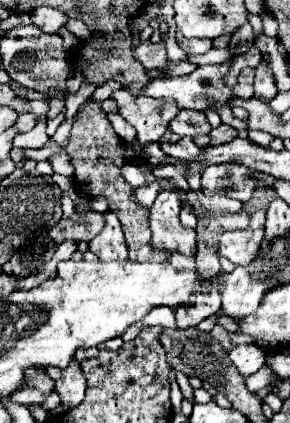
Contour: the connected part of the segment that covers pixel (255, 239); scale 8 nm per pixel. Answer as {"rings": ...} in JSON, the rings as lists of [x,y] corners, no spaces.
{"rings":[[[254,208],[250,214],[250,224],[244,230],[224,230],[218,242],[218,254],[234,264],[248,264],[256,258],[256,252],[264,238],[264,218],[266,212]]]}

